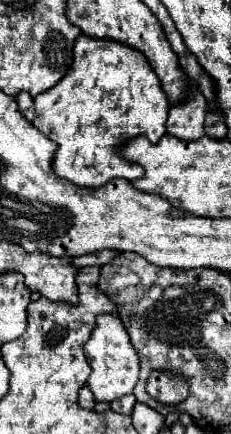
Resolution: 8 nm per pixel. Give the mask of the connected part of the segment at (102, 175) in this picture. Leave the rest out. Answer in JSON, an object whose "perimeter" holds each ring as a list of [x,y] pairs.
{"perimeter":[[[87,35],[77,37],[73,51],[73,65],[67,71],[67,75],[49,91],[37,95],[33,101],[35,101],[33,125],[47,139],[57,143],[53,157],[53,171],[77,187],[89,189],[103,187],[117,177],[123,177],[127,181],[141,179],[145,171],[139,164],[124,160],[120,154],[121,147],[137,135],[145,135],[151,143],[157,143],[165,135],[165,119],[169,111],[169,103],[161,89],[161,83],[155,71],[149,67],[147,59],[139,51],[109,39],[89,39]]]}

